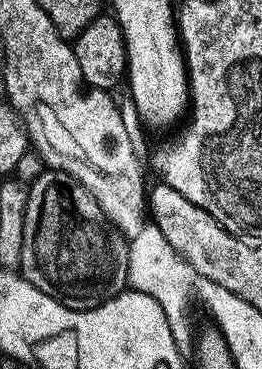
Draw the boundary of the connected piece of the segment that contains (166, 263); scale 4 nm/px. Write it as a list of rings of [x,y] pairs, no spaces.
[[[148,224],[140,236],[136,236],[130,242],[130,284],[129,289],[136,294],[152,296],[160,308],[164,308],[164,316],[168,316],[168,324],[172,328],[172,336],[177,340],[179,347],[193,343],[196,338],[196,330],[190,327],[190,297],[194,294],[194,282],[196,275],[194,269],[179,258],[178,254],[164,240],[164,232],[153,224]]]

